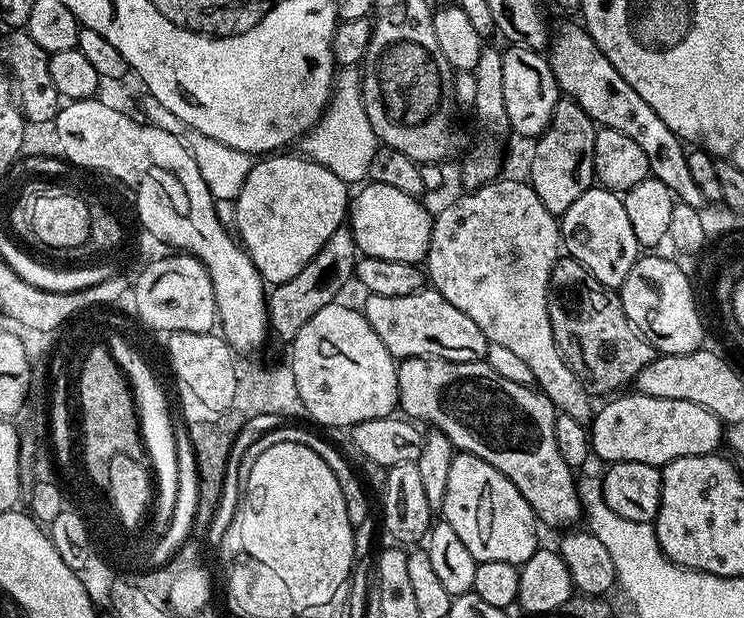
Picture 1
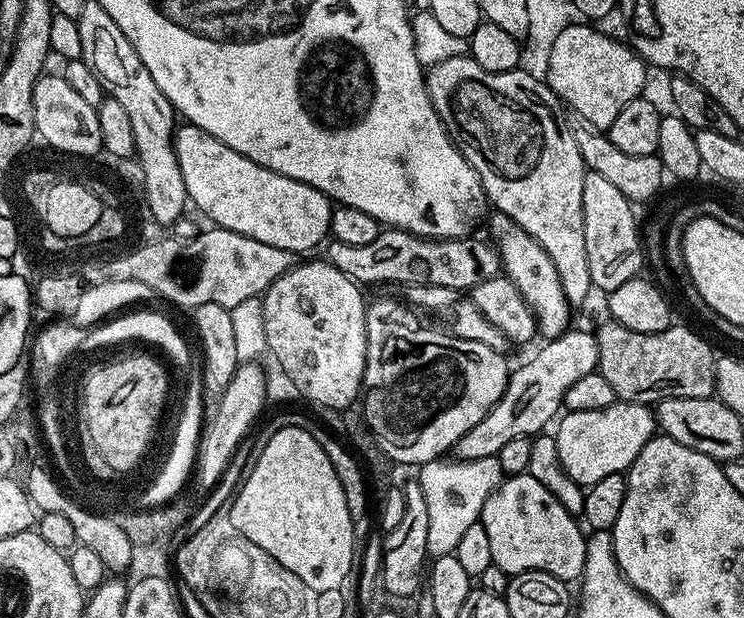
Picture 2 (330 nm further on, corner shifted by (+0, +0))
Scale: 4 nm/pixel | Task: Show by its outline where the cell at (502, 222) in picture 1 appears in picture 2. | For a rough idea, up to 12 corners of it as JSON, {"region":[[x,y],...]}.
{"region":[[508,216],[490,240],[539,335],[569,331],[573,309],[550,254]]}

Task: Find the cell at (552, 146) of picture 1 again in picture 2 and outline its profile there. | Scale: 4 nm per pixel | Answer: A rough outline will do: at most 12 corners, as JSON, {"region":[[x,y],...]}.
{"region":[[581,22],[550,51],[546,83],[607,130],[649,69],[627,43]]}

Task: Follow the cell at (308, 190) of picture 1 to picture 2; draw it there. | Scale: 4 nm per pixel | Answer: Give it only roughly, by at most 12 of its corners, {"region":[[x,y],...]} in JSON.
{"region":[[181,123],[188,199],[217,228],[305,254],[333,205]]}

